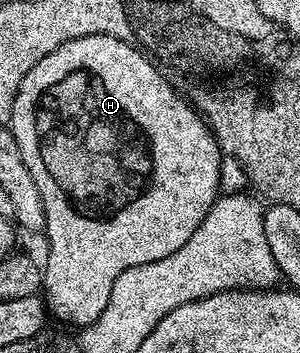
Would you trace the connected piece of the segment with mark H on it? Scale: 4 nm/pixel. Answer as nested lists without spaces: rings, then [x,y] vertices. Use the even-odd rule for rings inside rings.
[[[92,35],[67,41],[59,45],[57,51],[50,53],[48,58],[39,60],[26,77],[29,83],[37,83],[37,87],[49,87],[49,91],[45,91],[45,103],[41,103],[41,139],[45,139],[45,163],[49,163],[49,171],[53,171],[53,175],[57,175],[57,179],[69,187],[69,195],[81,203],[81,208],[87,209],[88,215],[125,211],[125,219],[129,219],[125,227],[133,227],[133,235],[137,235],[137,265],[147,265],[175,253],[175,249],[179,249],[179,245],[183,245],[187,237],[195,233],[197,226],[205,220],[209,207],[219,197],[217,186],[221,183],[223,156],[216,137],[209,130],[209,124],[178,94],[172,82],[150,60],[131,44],[110,35]]]

